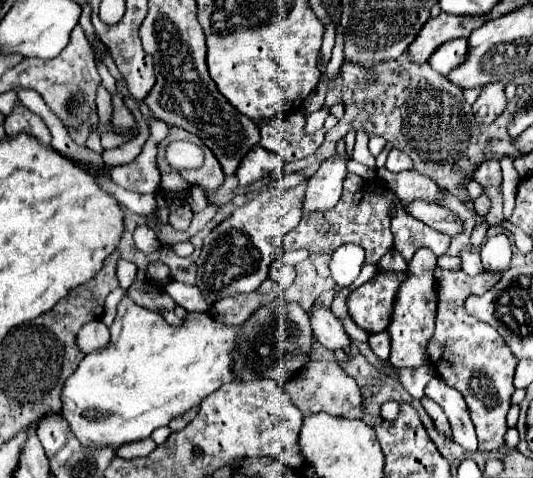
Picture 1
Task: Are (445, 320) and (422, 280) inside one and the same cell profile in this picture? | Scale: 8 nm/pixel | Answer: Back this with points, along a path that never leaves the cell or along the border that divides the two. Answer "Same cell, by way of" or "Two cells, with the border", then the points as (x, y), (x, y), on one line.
Two cells, with the border (431, 364), (428, 347), (434, 338), (438, 310), (438, 282), (437, 274), (435, 274), (437, 268)

